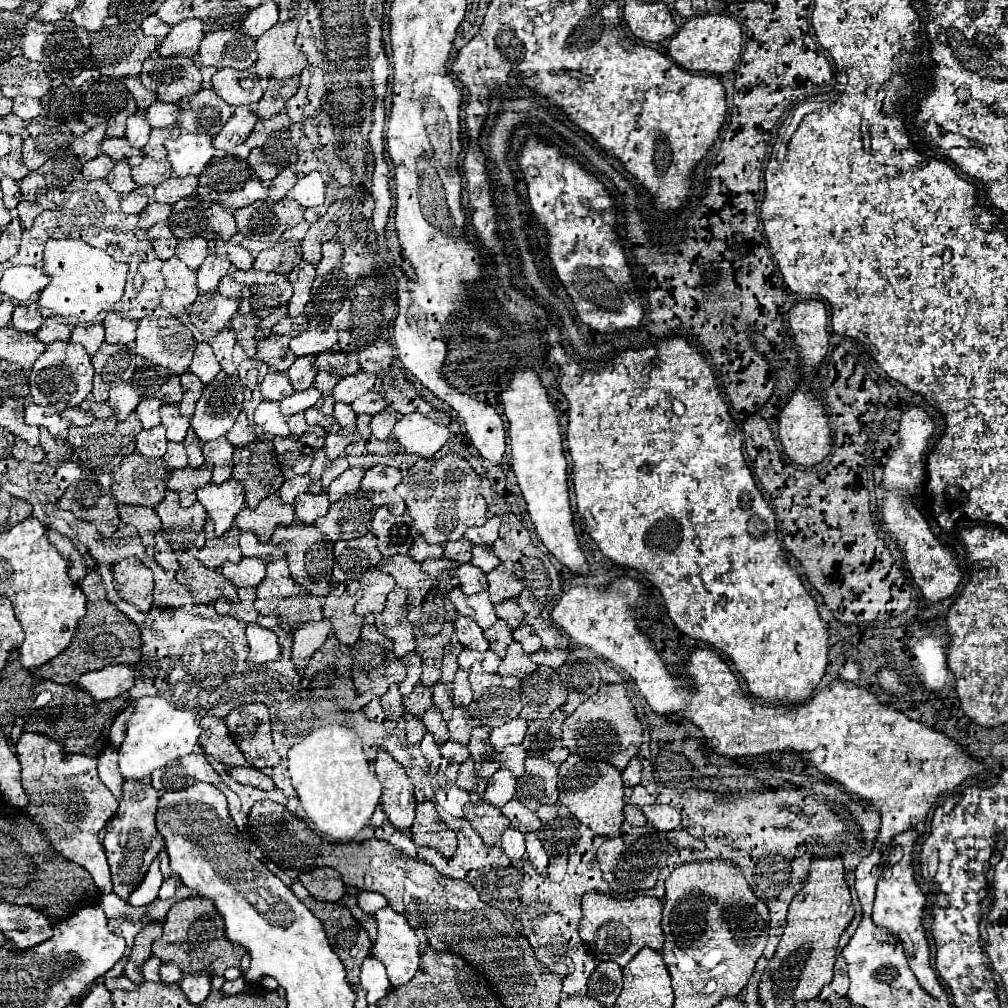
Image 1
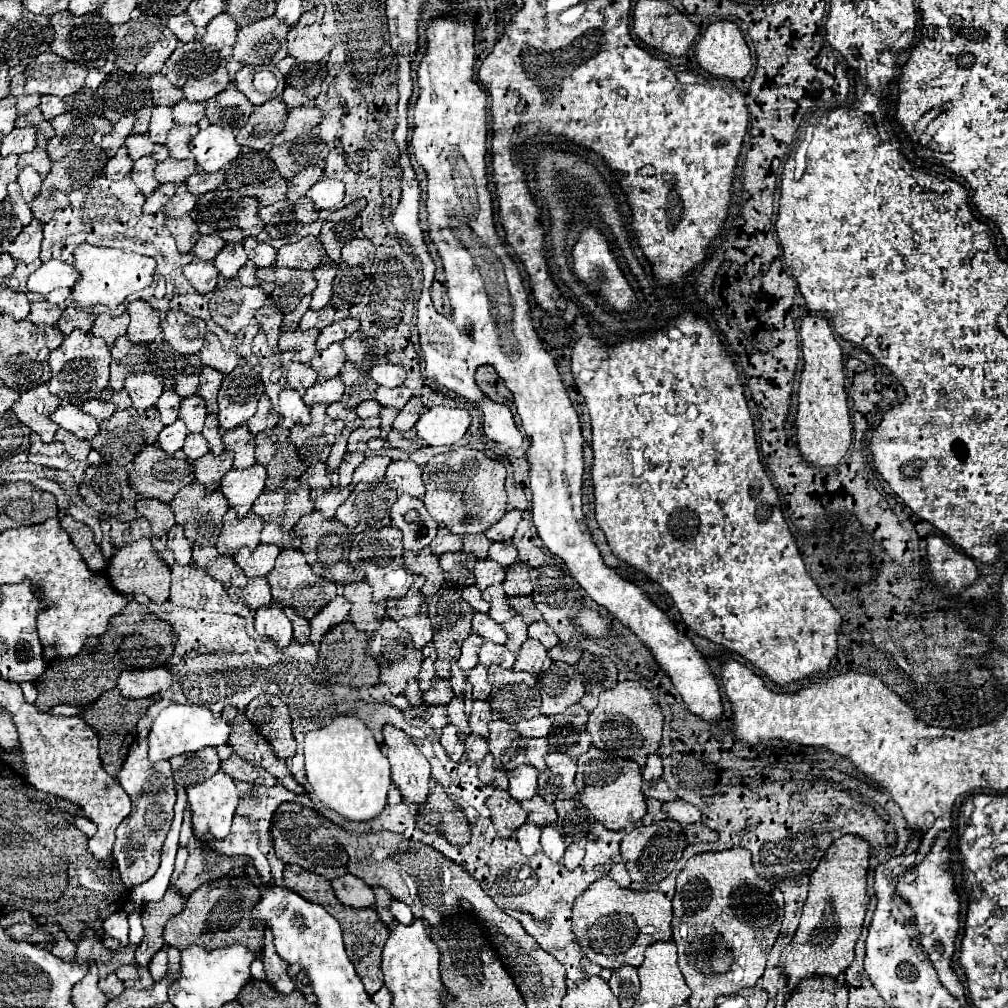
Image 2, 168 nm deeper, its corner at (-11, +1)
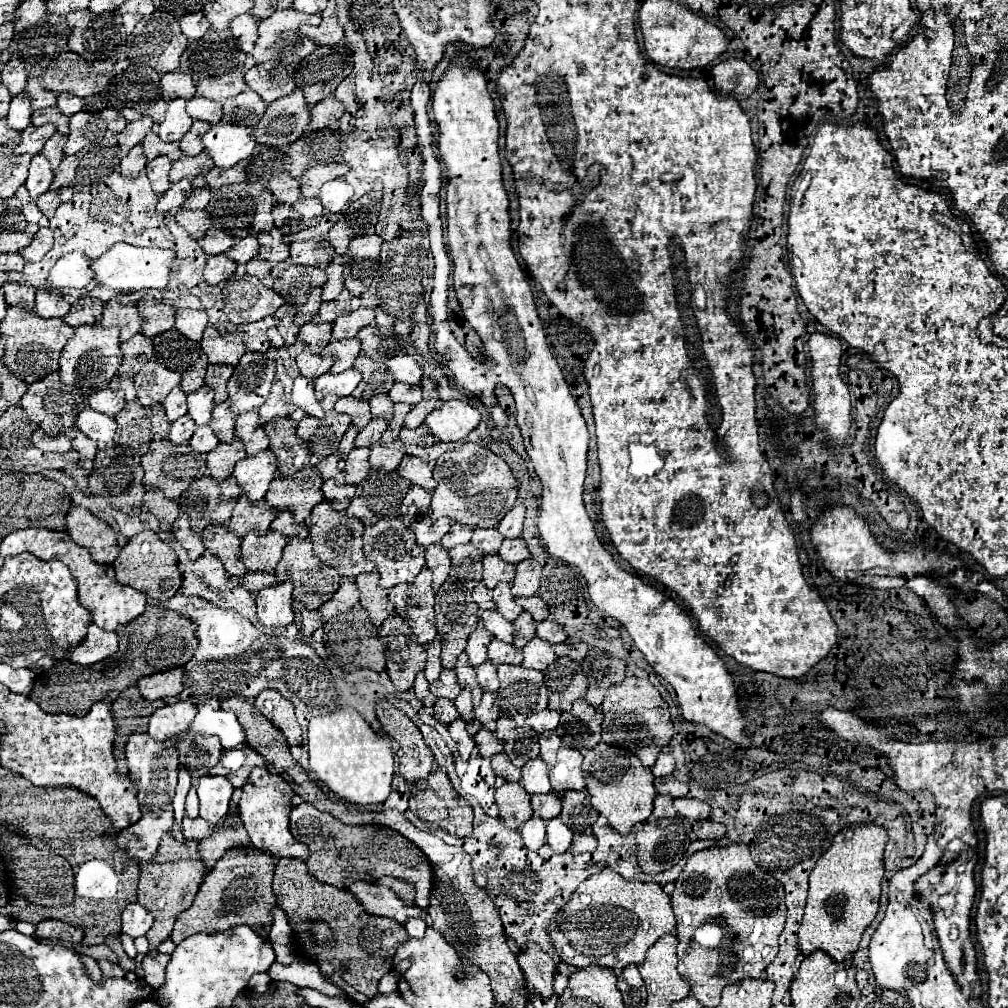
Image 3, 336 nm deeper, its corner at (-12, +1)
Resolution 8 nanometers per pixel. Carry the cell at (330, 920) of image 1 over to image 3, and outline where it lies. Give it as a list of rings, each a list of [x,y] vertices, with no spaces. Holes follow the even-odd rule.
[[[291,857],[279,859],[279,863],[275,865],[273,891],[279,905],[285,909],[289,917],[291,929],[293,925],[299,925],[303,921],[323,919],[335,931],[335,945],[331,947],[315,947],[307,937],[295,937],[293,939],[295,955],[307,961],[317,959],[317,965],[321,967],[323,977],[335,971],[341,971],[341,967],[347,967],[343,971],[343,979],[355,991],[365,993],[367,997],[373,997],[377,993],[379,979],[391,971],[391,957],[395,953],[397,943],[407,939],[405,927],[395,919],[365,913],[359,901],[347,889],[337,889],[311,877],[301,859],[291,859]]]

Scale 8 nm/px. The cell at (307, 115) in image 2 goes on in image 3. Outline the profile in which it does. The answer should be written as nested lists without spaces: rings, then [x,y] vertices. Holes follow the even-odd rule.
[[[332,95],[323,99],[323,101],[319,101],[311,109],[309,131],[327,128],[331,123],[341,118],[343,113],[345,113],[345,107],[335,96]]]

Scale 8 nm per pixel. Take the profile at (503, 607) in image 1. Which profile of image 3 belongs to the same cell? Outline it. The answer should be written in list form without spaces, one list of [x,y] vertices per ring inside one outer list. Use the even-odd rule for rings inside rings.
[[[515,597],[515,601],[527,611],[531,613],[531,617],[535,621],[545,621],[549,617],[547,605],[541,601],[541,597]]]

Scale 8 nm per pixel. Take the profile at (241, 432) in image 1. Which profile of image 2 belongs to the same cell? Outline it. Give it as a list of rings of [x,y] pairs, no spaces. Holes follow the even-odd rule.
[[[264,395],[260,399],[260,403],[258,403],[258,411],[248,421],[248,429],[250,429],[250,433],[256,435],[256,433],[260,433],[260,431],[264,431],[268,427],[274,427],[274,425],[278,425],[278,413],[272,409],[270,399]]]

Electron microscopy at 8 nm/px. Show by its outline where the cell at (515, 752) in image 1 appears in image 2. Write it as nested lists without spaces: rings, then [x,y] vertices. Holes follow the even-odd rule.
[[[530,739],[526,747],[526,761],[534,765],[538,771],[546,769],[544,755],[548,753],[548,741],[546,739]]]

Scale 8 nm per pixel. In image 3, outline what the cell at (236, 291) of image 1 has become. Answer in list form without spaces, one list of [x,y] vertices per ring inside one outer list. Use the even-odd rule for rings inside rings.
[[[257,257],[247,263],[247,273],[253,275],[253,277],[257,277],[257,279],[263,279],[269,271],[271,271],[271,265],[265,263],[265,261],[261,261],[261,259],[257,259]]]

